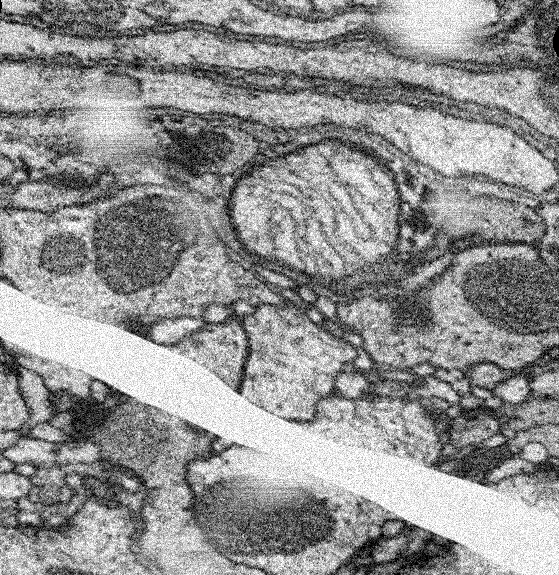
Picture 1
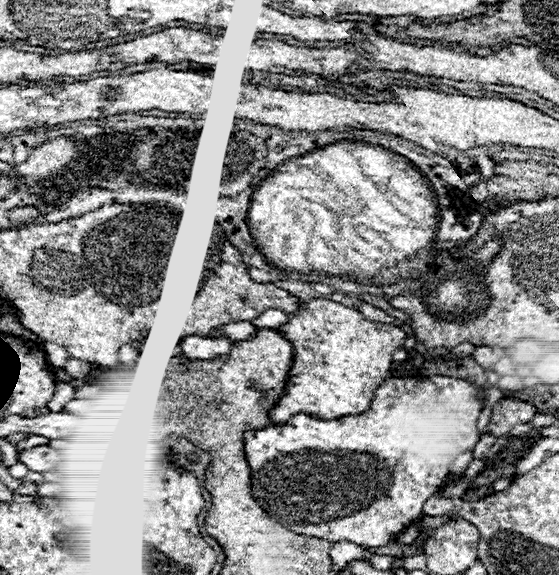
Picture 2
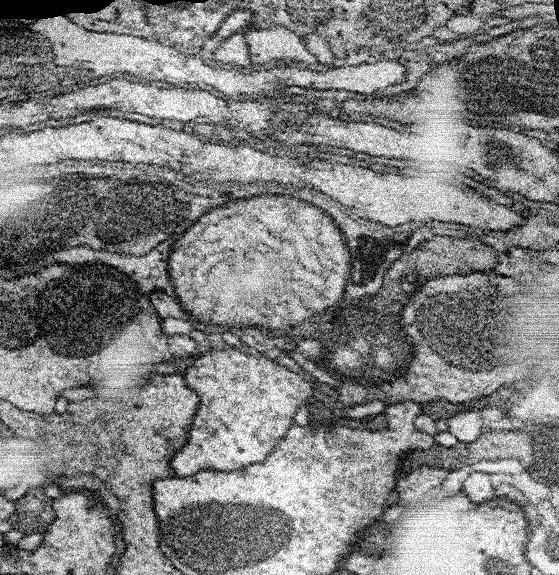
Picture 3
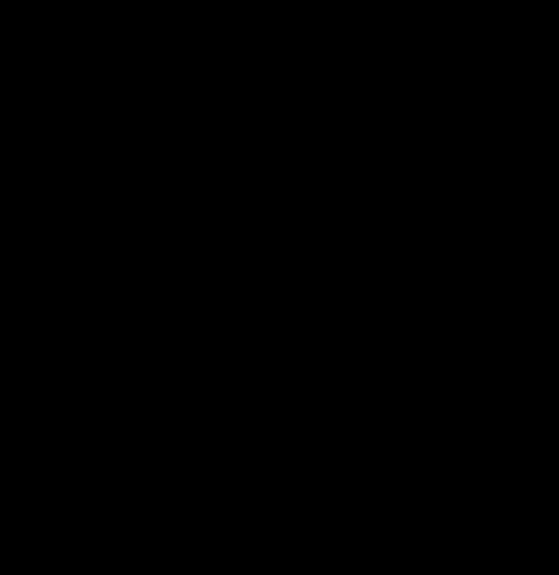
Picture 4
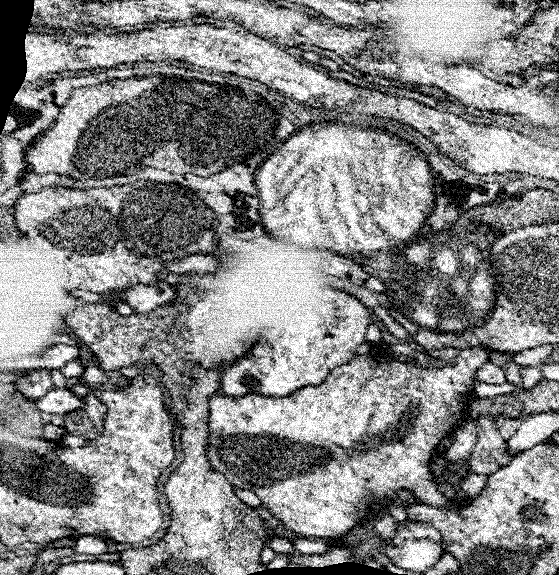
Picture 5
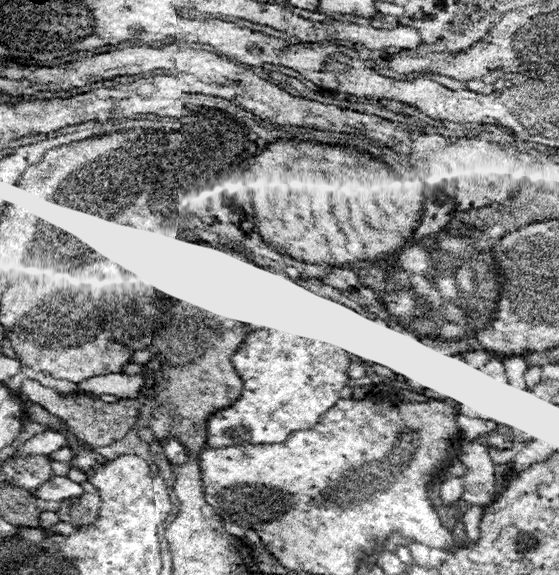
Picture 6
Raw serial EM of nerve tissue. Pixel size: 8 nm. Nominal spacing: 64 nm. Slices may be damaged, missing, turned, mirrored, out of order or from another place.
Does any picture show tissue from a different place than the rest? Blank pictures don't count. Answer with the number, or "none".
none

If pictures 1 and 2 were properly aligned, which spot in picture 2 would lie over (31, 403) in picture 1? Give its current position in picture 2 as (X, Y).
(61, 378)

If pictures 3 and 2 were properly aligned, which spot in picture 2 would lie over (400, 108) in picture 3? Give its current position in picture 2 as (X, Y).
(464, 34)

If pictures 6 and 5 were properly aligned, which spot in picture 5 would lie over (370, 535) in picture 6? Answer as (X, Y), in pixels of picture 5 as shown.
(371, 499)

